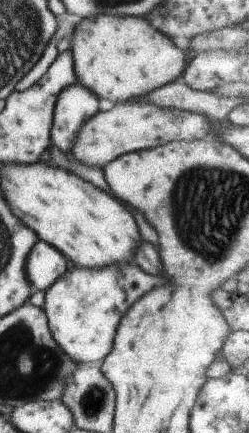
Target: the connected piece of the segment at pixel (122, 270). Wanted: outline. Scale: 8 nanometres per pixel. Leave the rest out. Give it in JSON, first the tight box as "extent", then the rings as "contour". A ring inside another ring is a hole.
{"extent":[43,263,159,365],"contour":[[[131,263],[109,264],[102,268],[73,266],[46,289],[43,309],[52,336],[78,365],[101,363],[111,351],[113,335],[123,313],[141,297],[141,293],[155,285],[159,285],[159,277],[151,277]],[[125,291],[131,291],[131,299],[127,299]]]}

